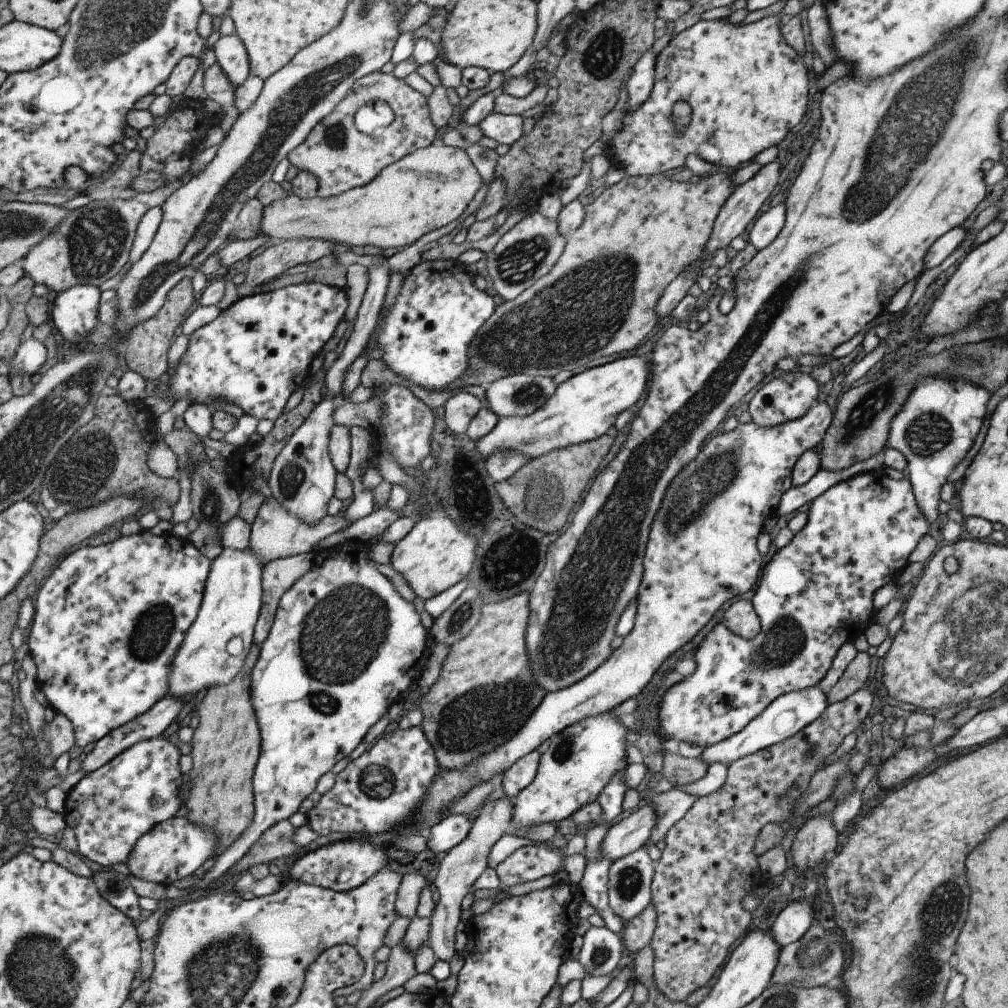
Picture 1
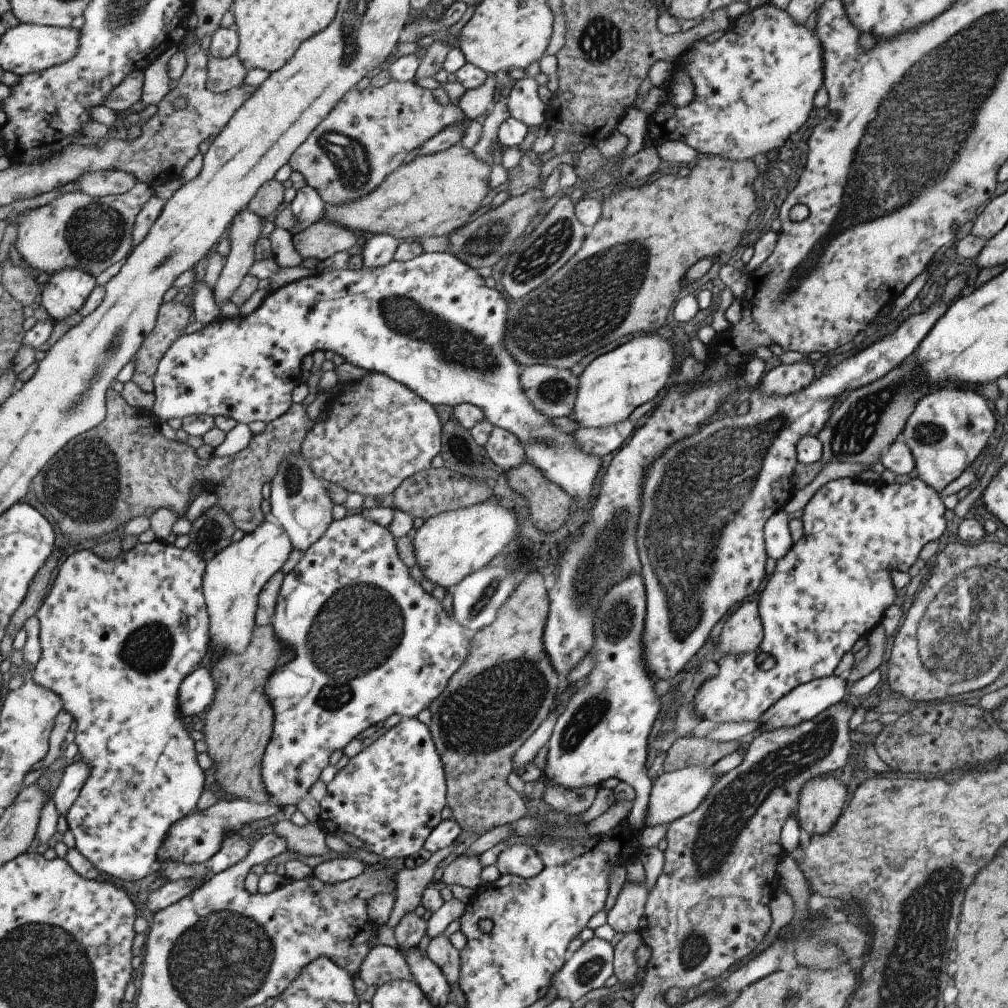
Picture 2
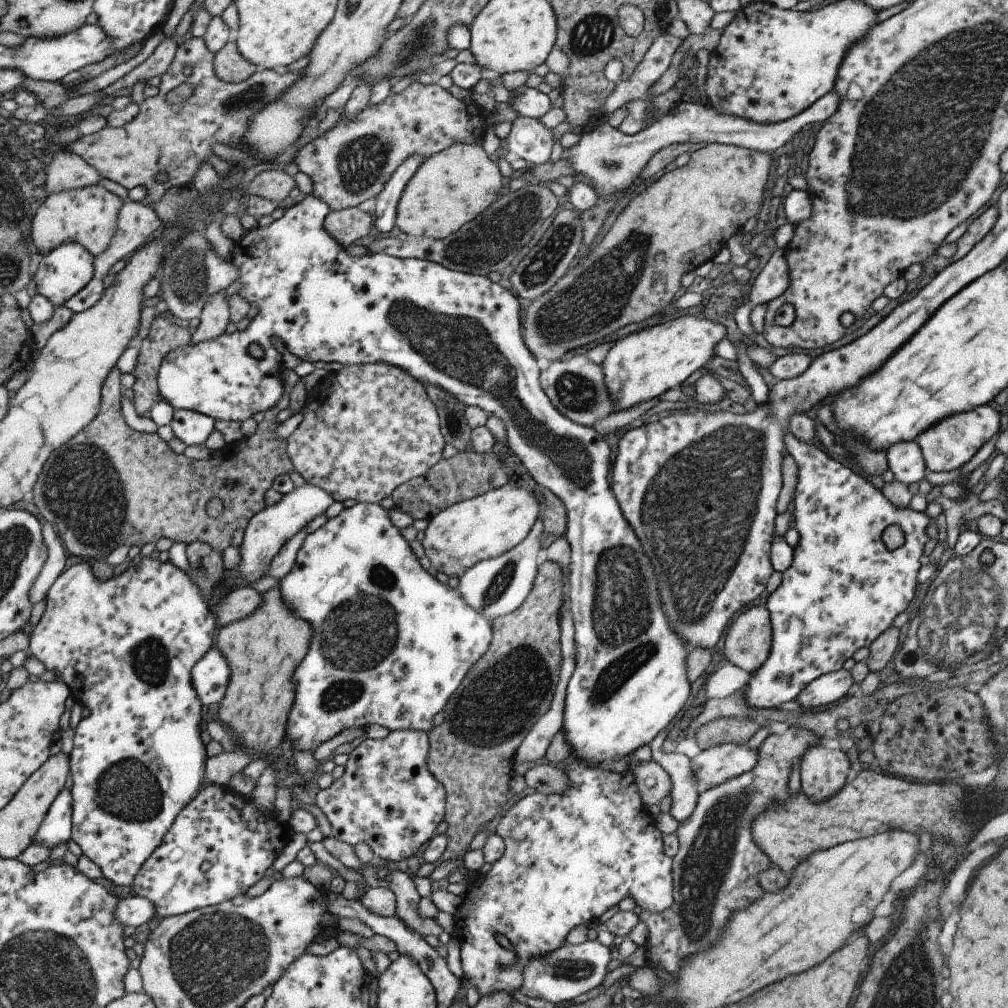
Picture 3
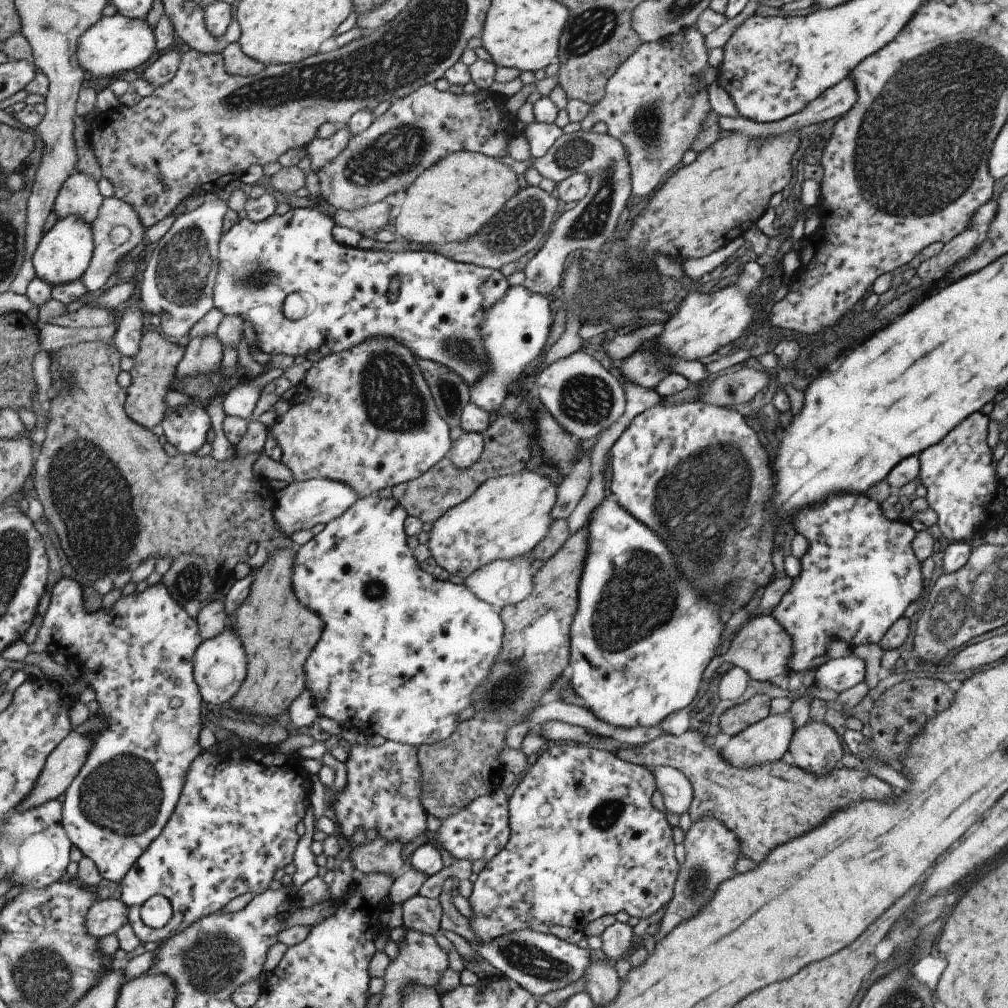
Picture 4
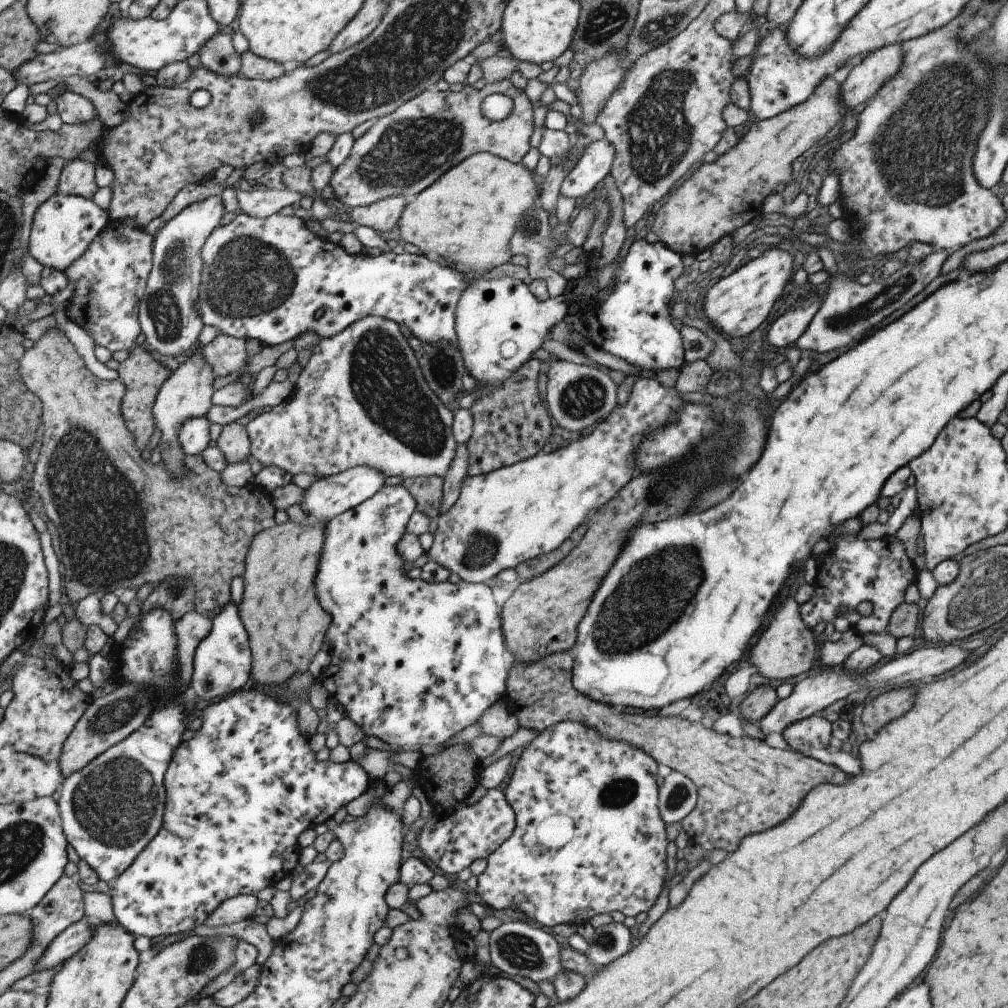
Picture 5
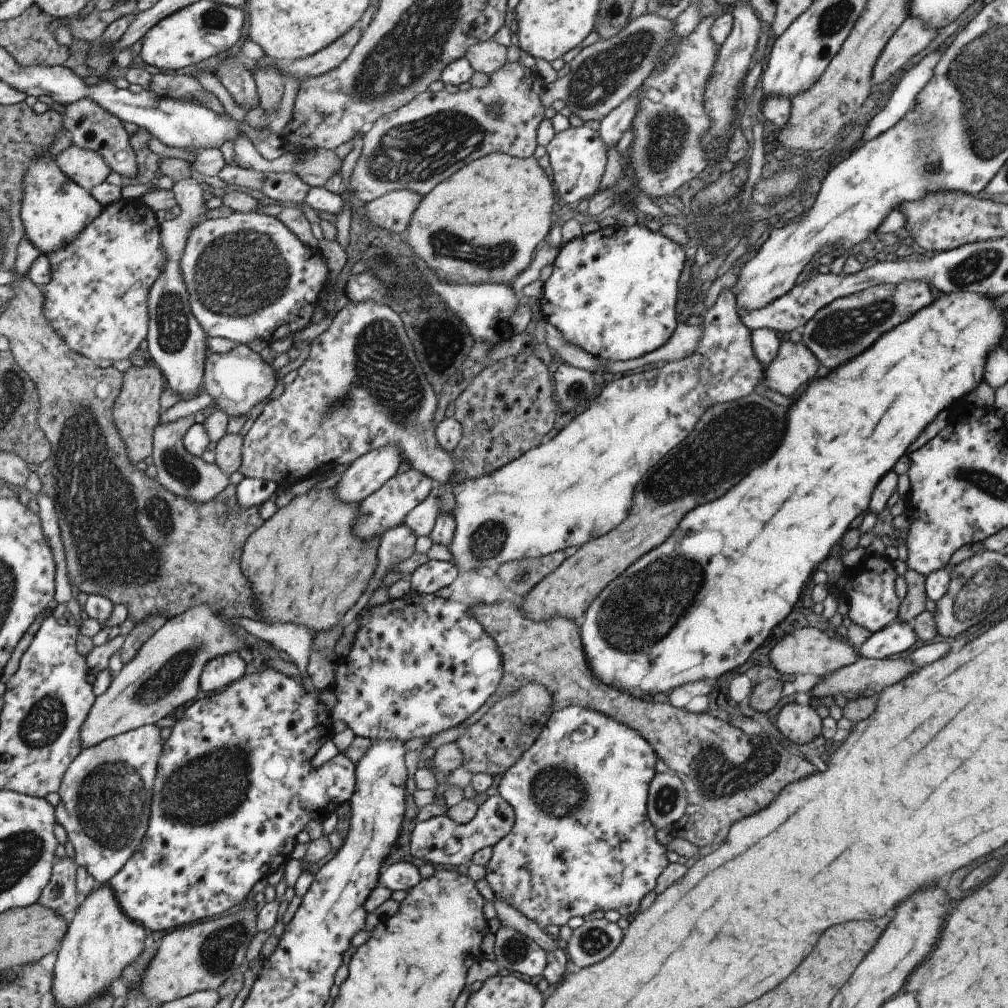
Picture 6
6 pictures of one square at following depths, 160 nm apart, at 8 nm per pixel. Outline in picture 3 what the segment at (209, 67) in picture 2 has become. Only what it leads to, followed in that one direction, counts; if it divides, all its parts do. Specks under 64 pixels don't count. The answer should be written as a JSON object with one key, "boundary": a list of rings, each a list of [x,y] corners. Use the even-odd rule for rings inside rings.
{"boundary":[[[233,39],[218,50],[213,57],[216,77],[226,83],[238,83],[255,72],[255,65],[247,62],[237,50]]]}

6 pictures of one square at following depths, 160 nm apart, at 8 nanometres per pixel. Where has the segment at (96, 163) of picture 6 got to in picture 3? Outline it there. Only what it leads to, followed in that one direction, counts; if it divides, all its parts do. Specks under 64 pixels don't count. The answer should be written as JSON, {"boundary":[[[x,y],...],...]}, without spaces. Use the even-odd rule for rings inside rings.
{"boundary":[[[101,185],[65,189],[47,195],[36,208],[30,221],[28,236],[38,254],[48,253],[59,243],[77,243],[93,257],[107,250],[117,226],[122,200]]]}

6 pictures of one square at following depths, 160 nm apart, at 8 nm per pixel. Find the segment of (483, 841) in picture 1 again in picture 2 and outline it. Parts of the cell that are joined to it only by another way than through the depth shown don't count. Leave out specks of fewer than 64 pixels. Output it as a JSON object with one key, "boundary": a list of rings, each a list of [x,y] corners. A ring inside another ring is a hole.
{"boundary":[[[458,855],[449,864],[438,872],[438,879],[445,887],[451,884],[479,886],[479,872],[481,864],[477,859],[479,855]],[[439,933],[433,937],[425,950],[425,954],[430,958],[448,980],[448,984],[455,982],[459,976],[460,960],[458,950],[449,943],[448,936]]]}

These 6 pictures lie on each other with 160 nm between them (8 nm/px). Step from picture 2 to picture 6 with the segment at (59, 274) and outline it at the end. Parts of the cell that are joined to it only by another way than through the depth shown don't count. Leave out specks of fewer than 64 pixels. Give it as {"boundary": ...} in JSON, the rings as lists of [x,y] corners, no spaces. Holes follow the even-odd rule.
{"boundary":[[[49,147],[38,148],[37,156],[29,160],[25,177],[21,180],[21,205],[19,220],[27,238],[39,253],[45,255],[59,250],[65,242],[71,242],[89,222],[103,210],[97,200],[77,186],[57,168],[56,158],[52,157]]]}

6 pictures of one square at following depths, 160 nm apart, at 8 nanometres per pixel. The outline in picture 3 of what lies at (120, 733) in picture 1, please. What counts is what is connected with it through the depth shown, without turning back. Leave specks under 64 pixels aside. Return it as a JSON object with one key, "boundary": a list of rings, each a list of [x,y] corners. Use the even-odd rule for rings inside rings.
{"boundary":[[[215,647],[192,666],[190,680],[203,706],[217,704],[221,700],[229,678],[227,674],[229,670],[225,666],[225,659]],[[63,787],[53,800],[51,808],[45,813],[40,828],[32,838],[33,841],[39,841],[51,850],[56,844],[66,843],[70,839],[71,801],[70,790]]]}

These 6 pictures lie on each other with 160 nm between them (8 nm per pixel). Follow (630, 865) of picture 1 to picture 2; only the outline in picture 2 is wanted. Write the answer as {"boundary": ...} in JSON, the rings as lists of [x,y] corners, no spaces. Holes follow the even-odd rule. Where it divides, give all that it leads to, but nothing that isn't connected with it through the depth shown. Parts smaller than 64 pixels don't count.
{"boundary":[[[625,879],[613,906],[606,913],[606,923],[614,930],[625,934],[635,931],[641,918],[648,895],[645,881]]]}

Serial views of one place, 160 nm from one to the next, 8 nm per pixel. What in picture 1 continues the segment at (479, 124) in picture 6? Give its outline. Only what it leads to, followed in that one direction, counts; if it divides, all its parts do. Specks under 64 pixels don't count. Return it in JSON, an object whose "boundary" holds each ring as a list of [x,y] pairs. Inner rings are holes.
{"boundary":[[[379,70],[358,78],[333,110],[313,126],[304,141],[286,154],[286,159],[299,171],[313,173],[318,180],[316,196],[328,199],[366,185],[384,166],[431,145],[436,130],[429,120],[426,98],[411,89],[403,79]],[[372,100],[386,102],[393,109],[393,120],[376,133],[366,135],[354,127],[353,115],[359,105]]]}

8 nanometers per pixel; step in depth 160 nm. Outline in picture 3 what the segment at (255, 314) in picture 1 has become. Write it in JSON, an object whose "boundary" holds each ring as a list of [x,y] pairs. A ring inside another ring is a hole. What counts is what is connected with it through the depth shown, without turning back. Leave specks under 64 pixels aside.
{"boundary":[[[312,193],[302,196],[302,200],[286,208],[283,215],[279,219],[270,222],[268,227],[257,226],[248,230],[239,241],[233,243],[232,259],[229,263],[238,268],[238,277],[235,281],[240,282],[242,285],[238,292],[242,294],[242,297],[245,297],[245,300],[250,305],[259,308],[257,315],[247,324],[244,330],[236,330],[231,333],[224,332],[217,338],[195,344],[187,343],[185,346],[180,346],[179,349],[170,350],[160,362],[156,374],[156,385],[161,399],[174,409],[195,411],[212,418],[214,421],[241,422],[253,416],[255,412],[264,412],[274,407],[282,397],[283,389],[279,374],[283,370],[283,356],[275,348],[275,344],[281,342],[281,346],[284,345],[287,352],[311,363],[322,360],[325,363],[337,362],[337,364],[349,366],[383,362],[405,371],[413,380],[420,382],[425,387],[440,388],[453,396],[453,398],[456,398],[461,404],[479,407],[483,412],[486,412],[487,416],[497,417],[506,430],[507,447],[517,456],[521,466],[529,472],[529,476],[537,485],[545,487],[557,496],[566,510],[566,527],[563,534],[570,548],[566,582],[573,621],[576,663],[566,684],[561,728],[559,730],[563,733],[565,744],[567,744],[570,754],[573,754],[576,759],[591,765],[605,765],[609,761],[624,759],[626,755],[633,753],[642,744],[649,744],[653,736],[669,724],[669,721],[683,706],[689,694],[690,684],[685,677],[684,661],[690,650],[665,620],[665,616],[663,616],[663,612],[659,608],[659,594],[657,594],[657,588],[655,588],[655,578],[653,578],[649,560],[643,554],[639,541],[633,534],[628,522],[623,518],[614,492],[607,484],[607,476],[609,476],[609,470],[607,469],[609,468],[609,446],[602,439],[602,436],[591,427],[574,423],[565,415],[559,414],[541,390],[535,357],[525,348],[522,341],[519,314],[517,314],[519,306],[517,306],[515,295],[510,290],[499,286],[499,284],[489,281],[486,275],[451,270],[449,267],[441,266],[433,261],[400,259],[385,253],[371,252],[358,257],[347,256],[345,249],[339,246],[325,232],[324,218],[330,208]],[[251,344],[257,344],[263,350],[261,358],[253,358],[253,356],[249,355],[247,346],[251,346]]]}

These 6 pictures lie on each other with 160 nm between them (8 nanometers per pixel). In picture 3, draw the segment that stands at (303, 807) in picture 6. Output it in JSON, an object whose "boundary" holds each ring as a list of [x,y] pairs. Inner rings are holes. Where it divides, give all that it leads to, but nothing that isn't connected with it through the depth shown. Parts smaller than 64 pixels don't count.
{"boundary":[[[204,782],[197,794],[191,799],[181,810],[180,814],[177,814],[171,828],[166,832],[166,836],[161,839],[161,844],[153,850],[149,858],[144,862],[144,865],[138,870],[135,878],[132,880],[131,886],[135,892],[135,896],[148,898],[155,907],[156,912],[152,915],[151,920],[157,921],[163,917],[172,917],[178,914],[189,912],[190,910],[206,907],[209,905],[219,904],[221,901],[232,899],[237,895],[243,894],[257,879],[263,877],[263,873],[267,868],[271,867],[273,860],[281,853],[287,842],[295,834],[291,830],[289,823],[280,823],[276,819],[276,814],[273,820],[261,820],[255,812],[255,808],[248,802],[248,798],[241,798],[236,795],[229,787],[222,787],[211,783]]]}

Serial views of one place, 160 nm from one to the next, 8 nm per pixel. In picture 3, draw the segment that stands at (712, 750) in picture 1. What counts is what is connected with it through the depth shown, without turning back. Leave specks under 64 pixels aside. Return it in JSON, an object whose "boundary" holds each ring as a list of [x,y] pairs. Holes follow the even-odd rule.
{"boundary":[[[832,670],[808,682],[794,700],[801,710],[817,710],[827,704],[833,706],[846,698],[852,683],[849,670]]]}

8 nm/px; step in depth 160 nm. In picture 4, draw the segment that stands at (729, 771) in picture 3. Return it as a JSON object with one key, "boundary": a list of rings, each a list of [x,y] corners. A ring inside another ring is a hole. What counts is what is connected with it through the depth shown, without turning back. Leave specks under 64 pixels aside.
{"boundary":[[[788,712],[782,715],[768,715],[763,720],[744,728],[741,732],[718,749],[718,753],[731,765],[737,768],[748,769],[757,765],[764,765],[779,761],[783,752],[788,750],[788,744],[793,732]]]}

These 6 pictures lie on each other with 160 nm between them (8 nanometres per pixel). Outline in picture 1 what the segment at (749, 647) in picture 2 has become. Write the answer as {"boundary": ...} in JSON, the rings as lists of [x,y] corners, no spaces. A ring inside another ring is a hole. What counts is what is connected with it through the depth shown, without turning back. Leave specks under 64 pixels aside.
{"boundary":[[[737,600],[723,613],[722,622],[732,633],[750,639],[759,632],[760,622],[754,608],[754,601]]]}

